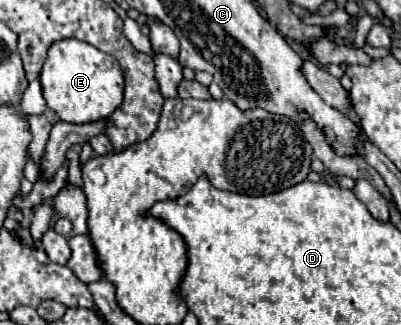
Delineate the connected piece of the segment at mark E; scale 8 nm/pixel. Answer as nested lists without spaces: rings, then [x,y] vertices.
[[[59,40],[49,48],[47,60],[43,64],[41,70],[41,88],[43,88],[43,98],[47,102],[47,106],[59,114],[59,118],[63,122],[73,122],[73,124],[87,124],[87,122],[95,122],[101,118],[109,118],[123,102],[123,70],[119,66],[119,62],[111,56],[105,54],[101,50],[97,50],[95,46],[81,42],[81,40]]]

